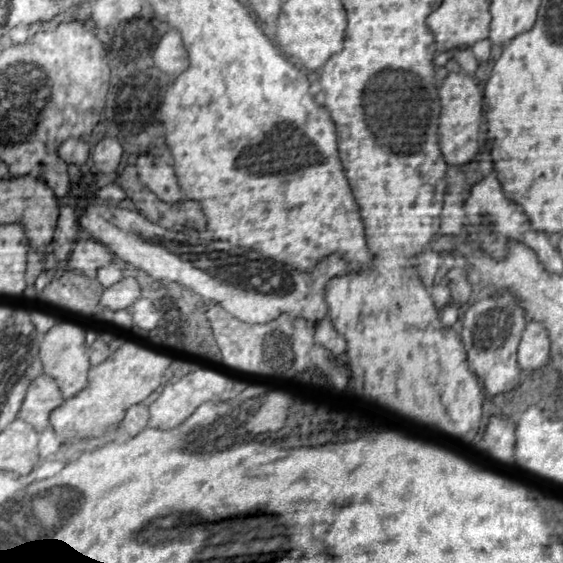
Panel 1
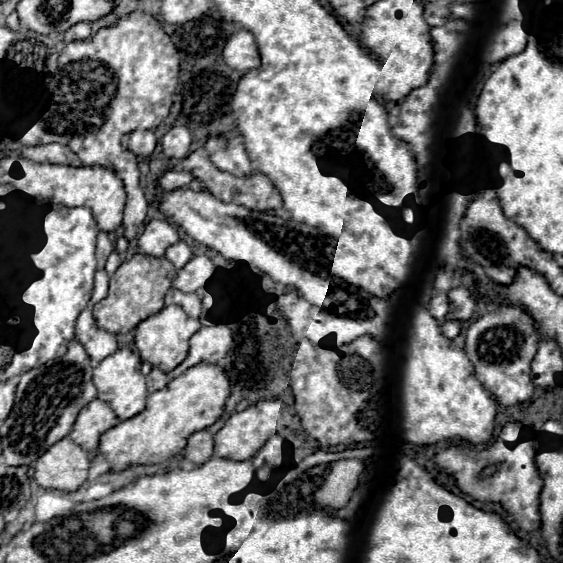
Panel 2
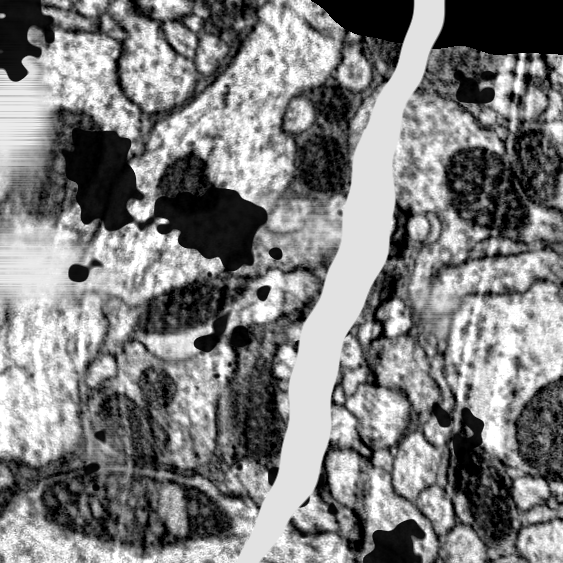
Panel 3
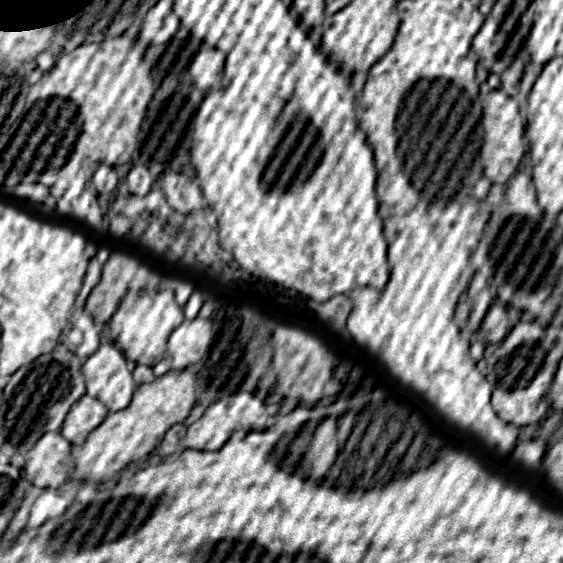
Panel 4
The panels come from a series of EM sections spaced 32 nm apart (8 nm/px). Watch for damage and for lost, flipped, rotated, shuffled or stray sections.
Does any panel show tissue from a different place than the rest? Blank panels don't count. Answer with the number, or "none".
none

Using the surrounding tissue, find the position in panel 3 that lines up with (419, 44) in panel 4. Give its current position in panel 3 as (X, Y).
(91, 79)

